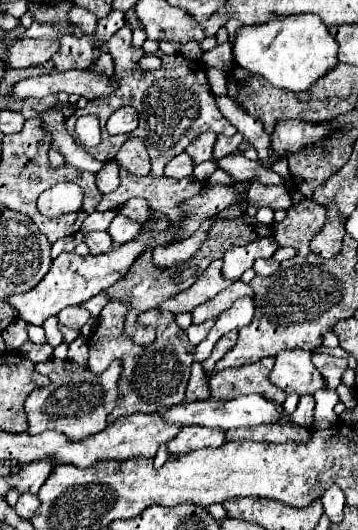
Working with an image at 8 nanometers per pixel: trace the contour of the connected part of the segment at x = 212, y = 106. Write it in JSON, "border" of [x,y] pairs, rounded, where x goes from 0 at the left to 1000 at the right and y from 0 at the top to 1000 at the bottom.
{"border":[[[366,51],[332,55],[299,81],[293,81],[293,100],[304,100],[321,115],[321,145],[332,149],[327,166],[304,179],[304,187],[265,187],[249,191],[237,206],[215,206],[198,225],[187,225],[187,247],[198,258],[209,255],[209,228],[226,217],[271,217],[282,240],[282,270],[271,277],[243,281],[265,300],[277,304],[310,304],[324,292],[338,274],[358,262],[358,255],[310,257],[293,242],[299,225],[313,213],[349,198],[366,198],[388,213],[388,240],[377,243],[377,258],[394,258],[405,266],[405,277],[422,296],[422,323],[416,334],[450,334],[461,311],[500,289],[517,285],[517,277],[561,251],[573,247],[601,247],[612,255],[656,255],[662,243],[612,213],[612,202],[601,194],[601,179],[589,175],[573,126],[556,115],[534,115],[506,104],[466,108],[461,100],[450,104],[455,123],[439,134],[399,138],[388,130],[388,111],[411,104],[399,92],[377,92],[360,77]]]}

